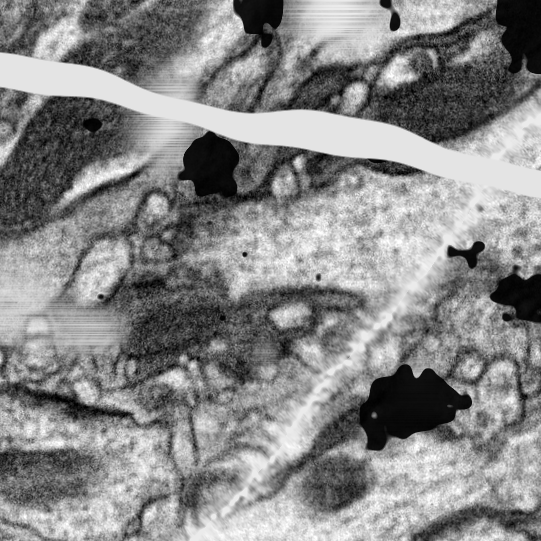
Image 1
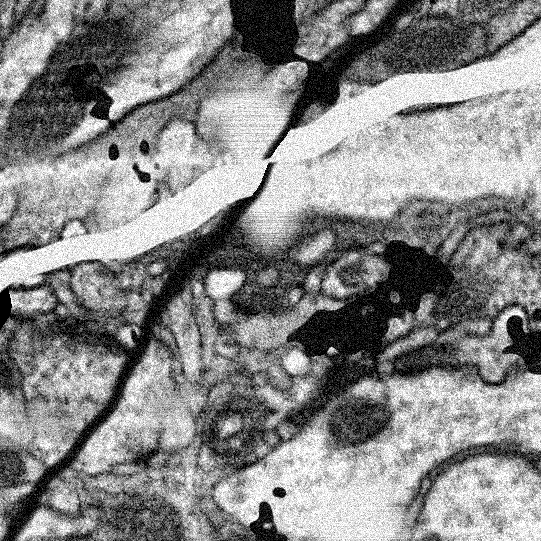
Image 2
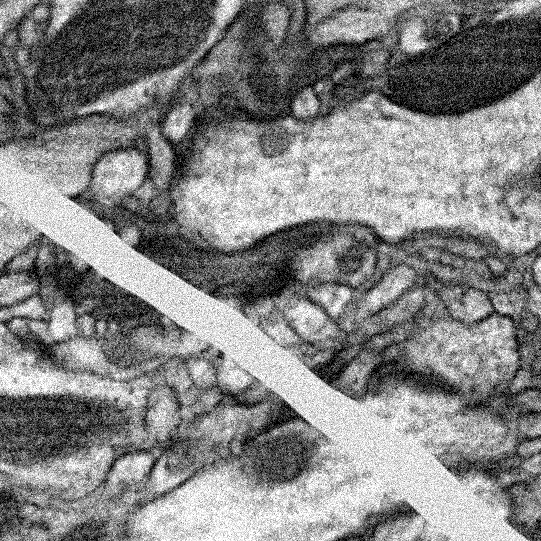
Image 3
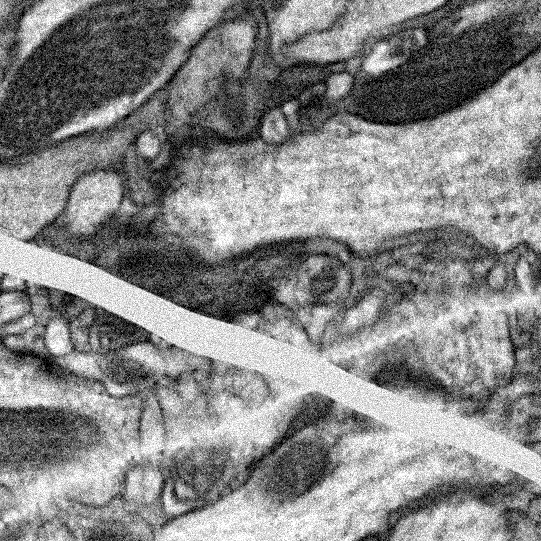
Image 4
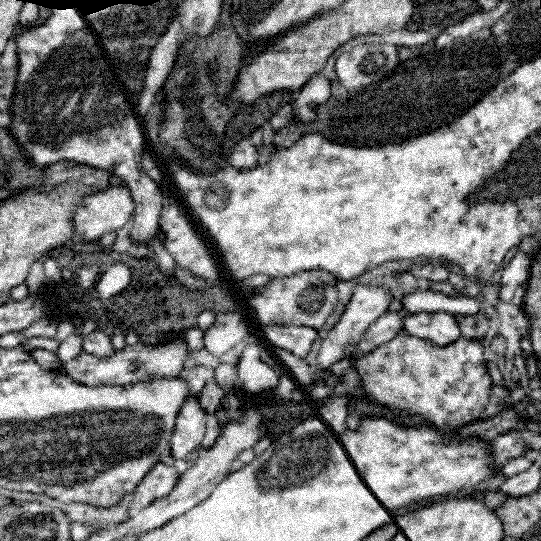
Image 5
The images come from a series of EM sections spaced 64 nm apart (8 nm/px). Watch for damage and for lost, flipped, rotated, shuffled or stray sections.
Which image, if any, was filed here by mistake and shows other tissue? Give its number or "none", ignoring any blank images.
none

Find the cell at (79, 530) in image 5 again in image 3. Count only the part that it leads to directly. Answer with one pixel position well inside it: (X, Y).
(33, 515)

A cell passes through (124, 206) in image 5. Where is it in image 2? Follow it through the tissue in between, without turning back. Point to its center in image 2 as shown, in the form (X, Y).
(125, 200)

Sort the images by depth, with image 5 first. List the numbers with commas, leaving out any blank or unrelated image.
5, 3, 4, 1, 2

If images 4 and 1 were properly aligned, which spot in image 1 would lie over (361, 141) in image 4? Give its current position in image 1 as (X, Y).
(371, 191)

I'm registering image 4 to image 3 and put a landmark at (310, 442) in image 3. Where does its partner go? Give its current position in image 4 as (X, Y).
(321, 451)

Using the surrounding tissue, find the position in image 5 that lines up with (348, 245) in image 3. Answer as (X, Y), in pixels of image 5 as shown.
(303, 291)

